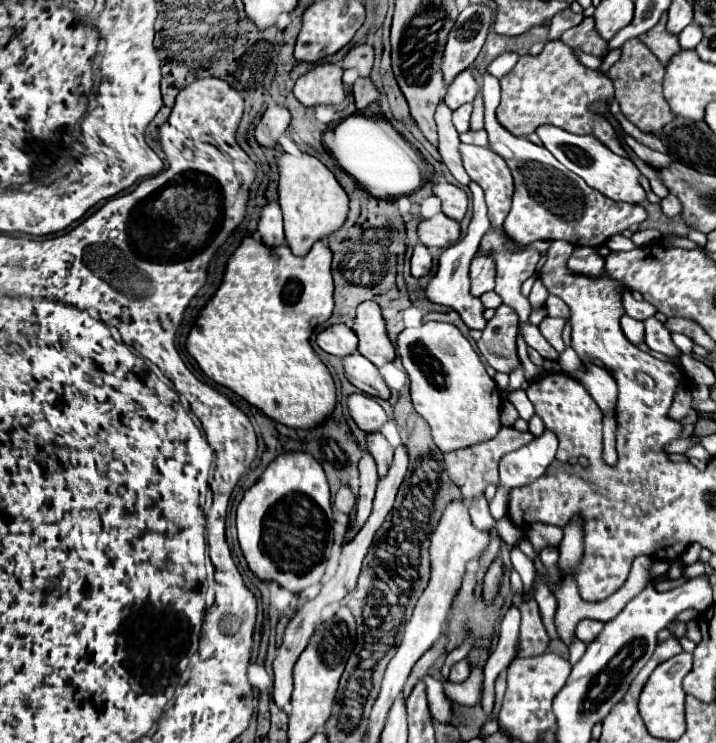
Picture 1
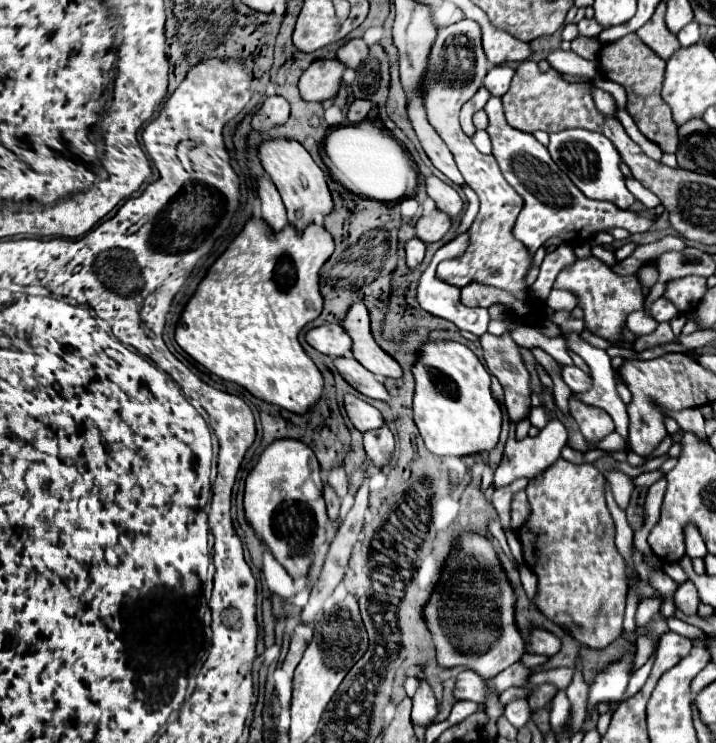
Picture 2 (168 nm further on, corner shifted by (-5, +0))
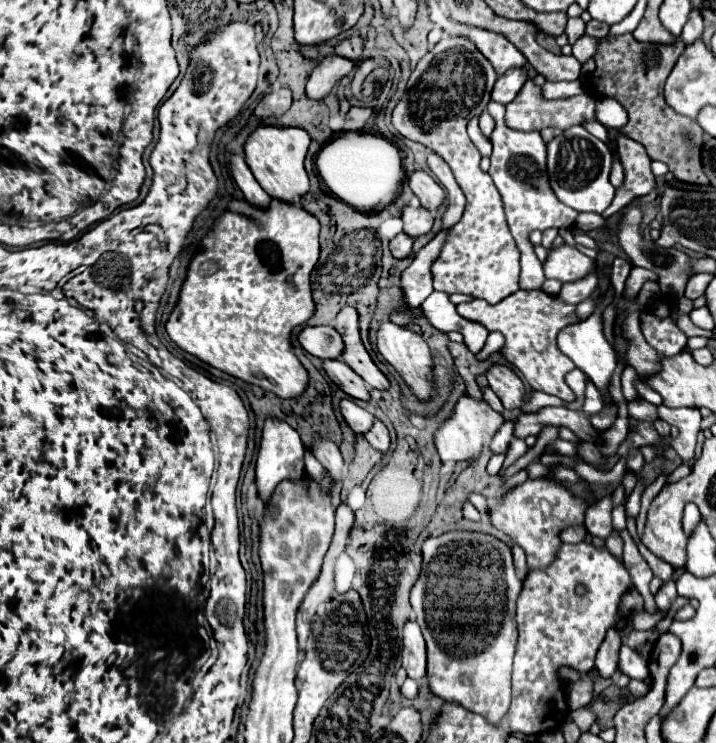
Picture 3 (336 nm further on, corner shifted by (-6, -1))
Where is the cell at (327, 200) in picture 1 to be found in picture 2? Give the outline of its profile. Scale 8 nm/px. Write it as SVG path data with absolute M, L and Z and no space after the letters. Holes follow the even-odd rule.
M267 139L259 145L259 161L265 169L265 173L275 183L285 209L289 223L295 225L299 231L313 221L313 217L325 217L333 211L333 199L327 189L325 173L317 167L317 163L311 159L311 155L305 151L303 145L295 139Z

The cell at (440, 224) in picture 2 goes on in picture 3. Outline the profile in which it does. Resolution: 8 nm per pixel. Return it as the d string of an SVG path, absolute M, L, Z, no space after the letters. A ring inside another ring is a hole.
M406 206L402 210L402 220L404 220L404 232L412 238L424 236L432 230L434 226L434 216L426 208L410 208Z

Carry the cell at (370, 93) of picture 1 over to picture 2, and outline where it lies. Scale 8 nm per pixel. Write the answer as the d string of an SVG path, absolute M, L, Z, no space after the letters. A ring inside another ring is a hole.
M355 99L355 101L351 103L351 107L349 107L349 113L347 113L349 123L361 123L361 121L367 117L367 113L369 113L369 109L371 109L371 107L373 107L373 103L371 103L371 101Z

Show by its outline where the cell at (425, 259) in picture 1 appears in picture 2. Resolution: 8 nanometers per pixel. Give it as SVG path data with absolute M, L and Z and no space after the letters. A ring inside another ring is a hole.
M417 237L409 239L405 243L405 261L407 261L407 267L417 267L421 261L423 261L423 255L425 255L425 243Z

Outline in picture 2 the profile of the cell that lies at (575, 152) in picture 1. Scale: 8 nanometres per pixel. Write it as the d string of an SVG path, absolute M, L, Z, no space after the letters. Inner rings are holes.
M565 129L551 135L551 143L547 149L557 167L573 181L573 185L585 197L597 201L609 201L619 209L627 209L629 205L635 203L635 197L627 191L625 177L619 171L619 153L601 133L587 129Z

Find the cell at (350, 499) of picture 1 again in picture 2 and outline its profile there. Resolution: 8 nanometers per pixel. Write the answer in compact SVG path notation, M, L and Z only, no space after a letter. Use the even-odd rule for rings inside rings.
M343 465L333 467L331 473L329 473L329 477L327 477L327 481L329 481L329 485L337 491L339 497L345 497L345 495L347 495L347 475L345 475Z

